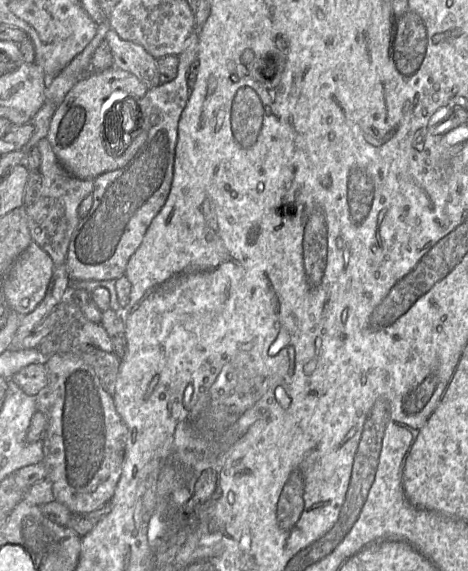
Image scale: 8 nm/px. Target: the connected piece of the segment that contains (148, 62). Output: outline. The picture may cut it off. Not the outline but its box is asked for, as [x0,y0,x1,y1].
[105,28,160,89]

